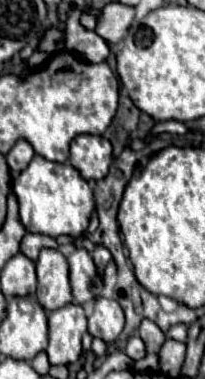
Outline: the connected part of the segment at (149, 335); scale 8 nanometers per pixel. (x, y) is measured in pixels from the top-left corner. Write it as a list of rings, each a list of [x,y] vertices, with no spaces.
[[[143,319],[141,325],[139,325],[139,337],[143,339],[145,351],[147,351],[145,361],[147,361],[147,363],[157,363],[157,359],[159,359],[159,349],[161,349],[161,345],[163,345],[163,341],[165,341],[163,331],[161,331],[153,321]]]

